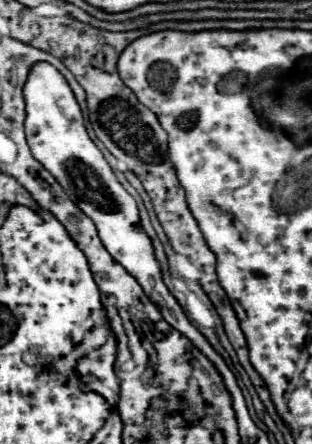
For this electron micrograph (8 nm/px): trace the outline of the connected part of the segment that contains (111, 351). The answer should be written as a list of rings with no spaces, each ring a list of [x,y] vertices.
[[[112,337],[98,349],[94,349],[92,353],[84,355],[82,359],[78,359],[78,365],[76,365],[76,375],[88,383],[88,375],[94,377],[96,381],[100,381],[102,385],[114,389],[118,387],[118,381],[116,381],[116,375],[114,375],[114,369],[112,369],[112,363],[114,363],[114,357],[116,357],[116,343],[112,341]]]

